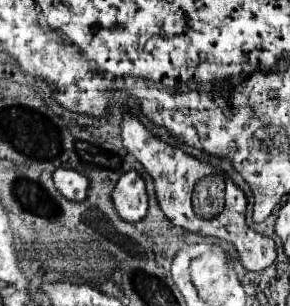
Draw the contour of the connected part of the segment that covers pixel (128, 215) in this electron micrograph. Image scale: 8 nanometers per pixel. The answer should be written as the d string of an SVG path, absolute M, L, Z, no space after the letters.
M127 171L113 189L113 203L119 213L129 223L141 221L147 215L149 197L145 189L145 181L137 171Z

